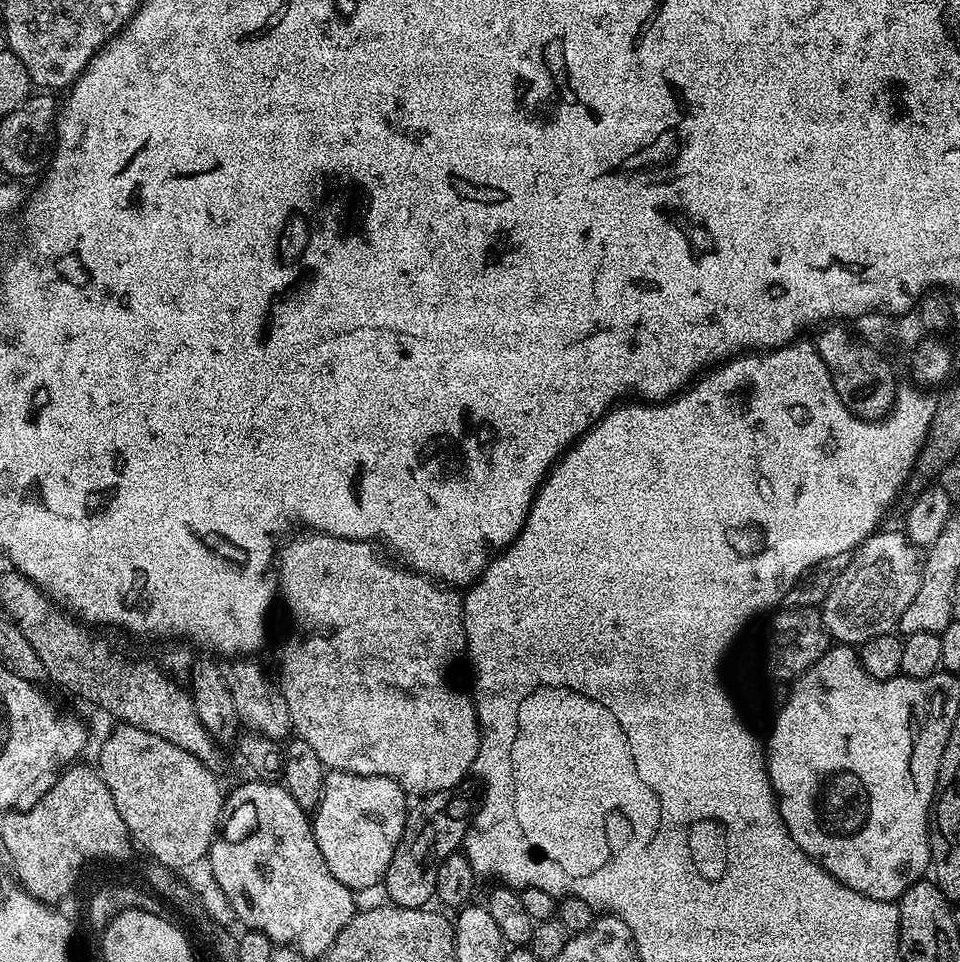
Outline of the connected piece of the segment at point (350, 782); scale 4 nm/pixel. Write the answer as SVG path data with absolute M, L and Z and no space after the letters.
M329 771L324 777L320 805L314 809L311 822L312 837L316 840L318 850L322 850L322 858L326 858L326 866L330 866L330 874L334 874L342 886L353 890L372 888L375 884L377 887L390 866L390 858L394 858L394 850L406 826L409 807L409 797L396 780L385 776L359 776L349 772Z

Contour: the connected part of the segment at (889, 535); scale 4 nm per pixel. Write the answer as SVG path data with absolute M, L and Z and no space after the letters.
M877 530L851 553L846 570L838 574L834 586L819 605L824 628L833 641L859 646L878 634L892 632L897 627L914 594L918 594L922 579L922 556L903 531Z

